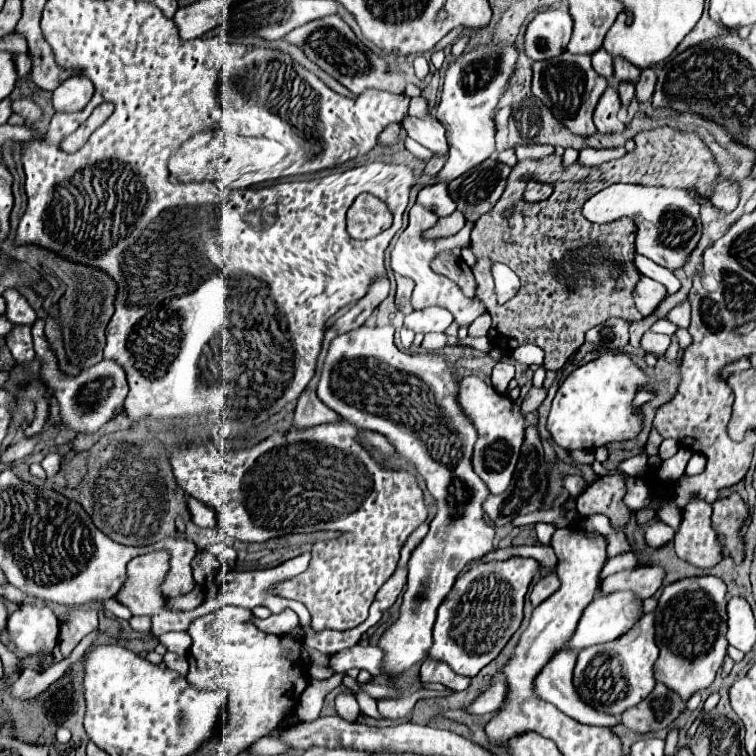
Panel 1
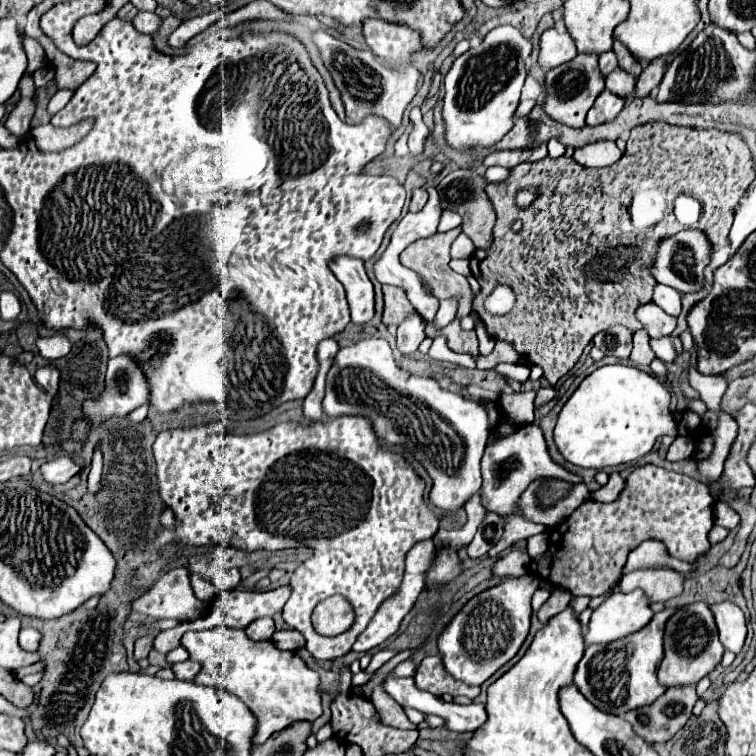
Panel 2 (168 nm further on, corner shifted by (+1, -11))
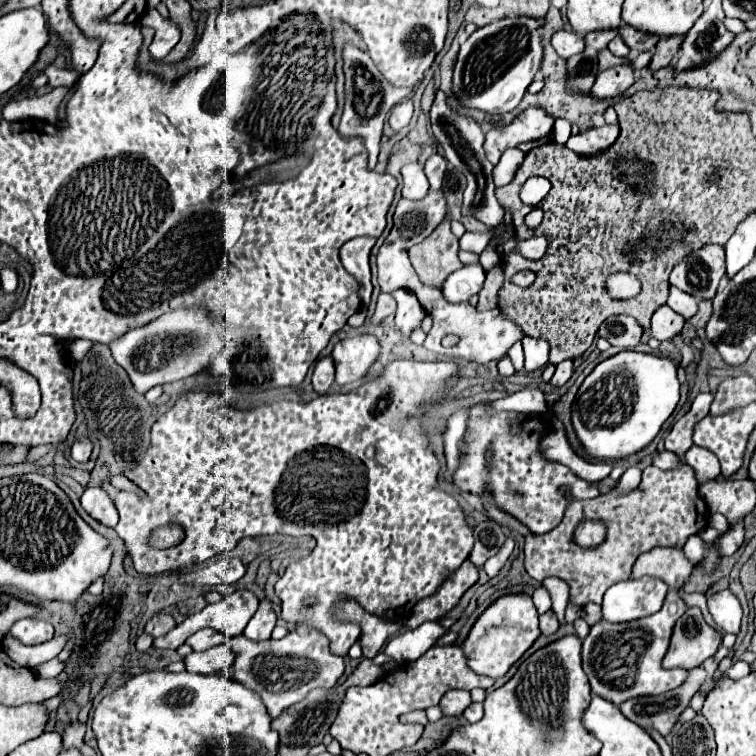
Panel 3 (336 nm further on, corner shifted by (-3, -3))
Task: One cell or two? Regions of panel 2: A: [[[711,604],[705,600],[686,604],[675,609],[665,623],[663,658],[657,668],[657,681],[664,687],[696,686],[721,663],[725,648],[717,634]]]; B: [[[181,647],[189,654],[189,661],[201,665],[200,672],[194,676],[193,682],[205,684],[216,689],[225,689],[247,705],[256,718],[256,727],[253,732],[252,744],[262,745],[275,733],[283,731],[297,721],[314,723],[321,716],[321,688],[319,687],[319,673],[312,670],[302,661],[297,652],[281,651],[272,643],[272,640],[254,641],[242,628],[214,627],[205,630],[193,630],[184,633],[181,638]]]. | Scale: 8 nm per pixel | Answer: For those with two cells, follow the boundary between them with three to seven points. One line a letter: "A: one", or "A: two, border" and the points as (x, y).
A: one
B: one

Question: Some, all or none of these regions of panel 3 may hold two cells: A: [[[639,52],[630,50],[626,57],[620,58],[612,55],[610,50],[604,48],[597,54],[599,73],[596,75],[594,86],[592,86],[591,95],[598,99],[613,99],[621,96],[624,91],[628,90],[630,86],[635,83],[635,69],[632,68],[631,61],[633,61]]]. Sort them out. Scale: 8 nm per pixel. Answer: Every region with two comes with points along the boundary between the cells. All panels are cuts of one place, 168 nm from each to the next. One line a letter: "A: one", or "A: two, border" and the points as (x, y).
A: two, border (623, 58), (617, 65), (599, 70)

